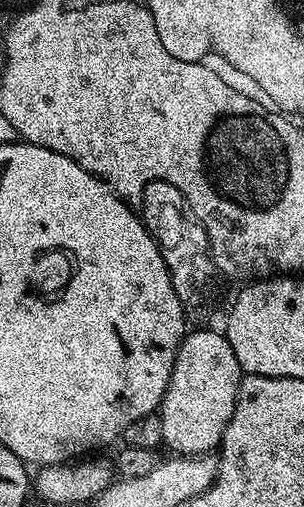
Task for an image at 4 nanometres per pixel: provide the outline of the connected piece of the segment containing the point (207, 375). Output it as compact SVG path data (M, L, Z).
M199 329L196 333L188 332L173 363L173 375L169 375L169 387L158 407L163 432L163 445L171 448L172 454L181 457L201 457L211 455L219 448L225 435L225 427L229 427L229 419L233 419L233 407L239 394L241 370L237 356L222 332L214 333L211 329Z

